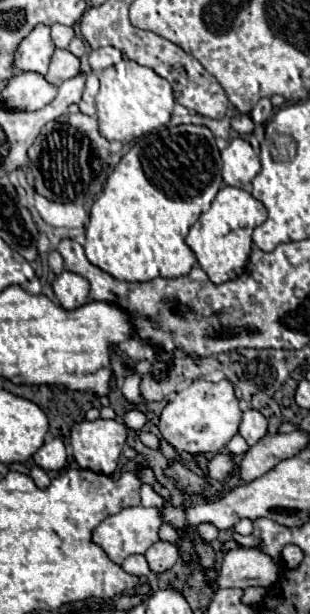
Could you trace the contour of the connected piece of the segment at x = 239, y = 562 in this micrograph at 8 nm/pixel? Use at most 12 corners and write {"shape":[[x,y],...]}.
{"shape":[[257,549],[229,551],[217,587],[271,587],[273,559]]}

